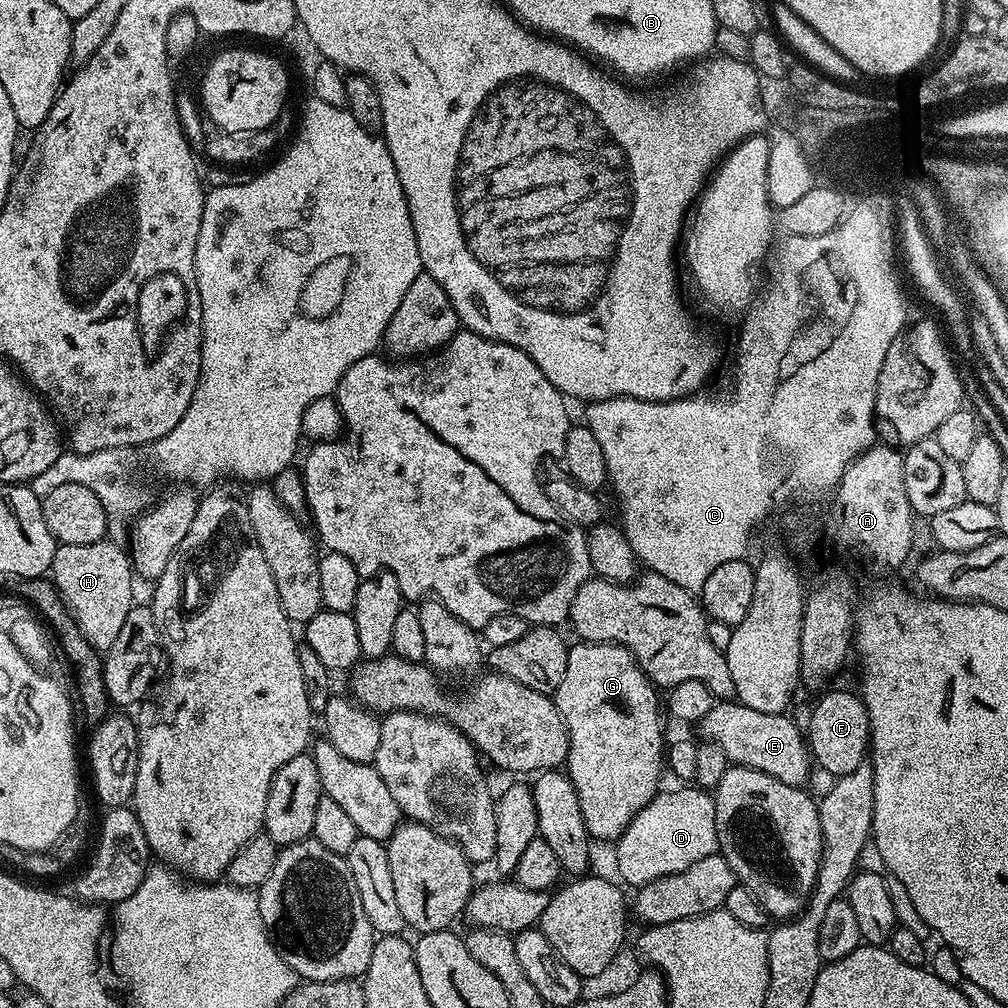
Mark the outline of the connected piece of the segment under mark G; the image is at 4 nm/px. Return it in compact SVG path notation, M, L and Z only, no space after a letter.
M576 642L569 647L568 661L566 662L566 674L562 674L562 682L557 686L554 693L556 701L556 709L560 712L561 718L564 719L564 725L568 731L568 759L566 761L566 775L572 779L574 790L580 799L580 809L582 810L582 818L588 827L589 837L600 840L609 840L615 842L626 830L626 826L630 826L630 822L642 809L648 805L656 797L660 784L660 768L666 764L666 739L664 740L664 732L660 729L660 712L656 709L656 692L651 680L647 674L642 671L636 664L636 659L632 656L629 648L623 648L620 644L593 644L591 642Z

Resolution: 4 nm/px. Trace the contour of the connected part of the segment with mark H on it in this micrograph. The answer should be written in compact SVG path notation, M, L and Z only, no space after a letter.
M105 538L86 546L60 544L54 554L50 569L50 579L62 594L66 606L76 619L77 626L90 642L90 646L94 646L96 651L101 654L108 652L110 646L114 646L118 633L122 630L123 624L126 623L126 614L130 614L134 603L134 597L132 597L134 569L129 553L125 549L123 552L118 545L111 544L110 541L111 539Z

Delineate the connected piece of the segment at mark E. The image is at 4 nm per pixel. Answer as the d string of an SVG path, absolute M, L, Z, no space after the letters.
M730 699L713 703L710 714L699 720L699 728L705 741L722 746L733 765L765 772L770 778L778 778L778 782L786 782L786 786L799 788L807 785L810 753L806 736L801 725L799 728L788 714L750 710L750 706Z

